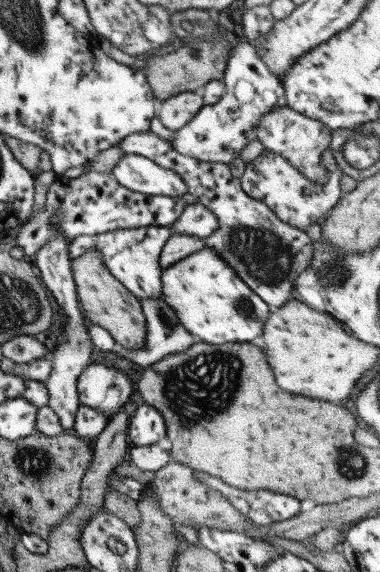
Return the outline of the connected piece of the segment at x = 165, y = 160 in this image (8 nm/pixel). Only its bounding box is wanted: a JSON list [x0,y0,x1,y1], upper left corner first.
[118,131,313,309]

